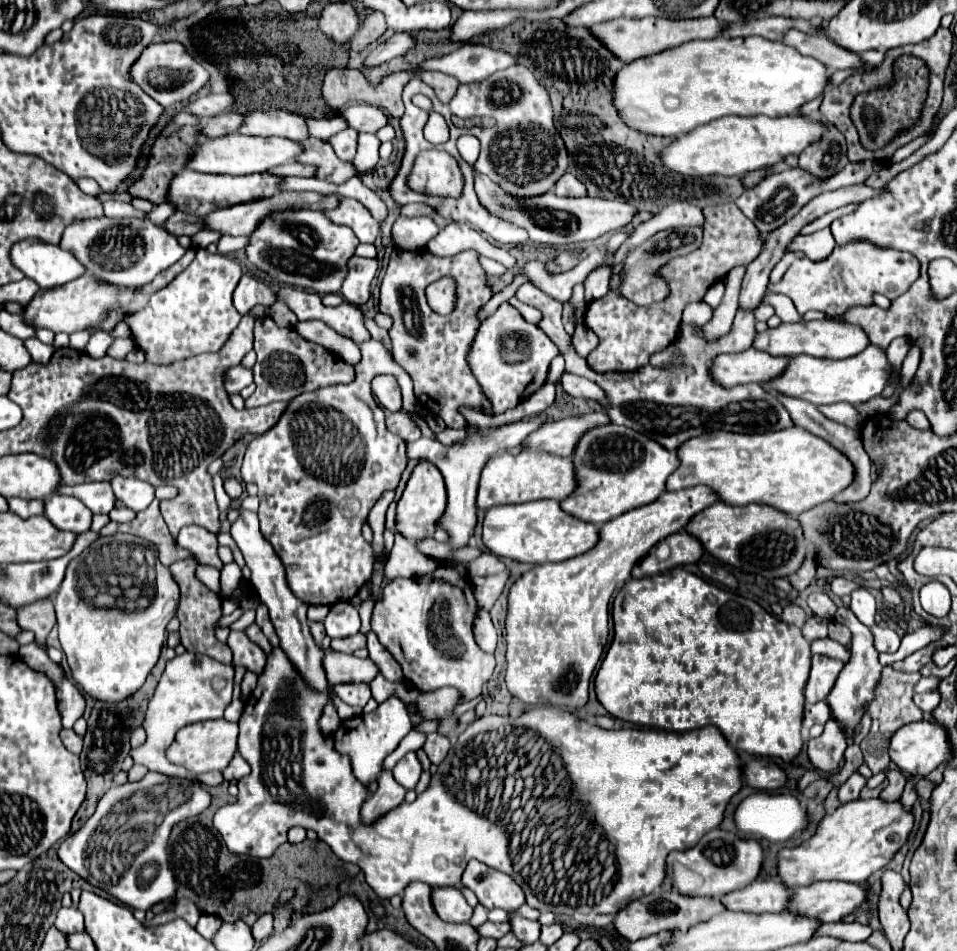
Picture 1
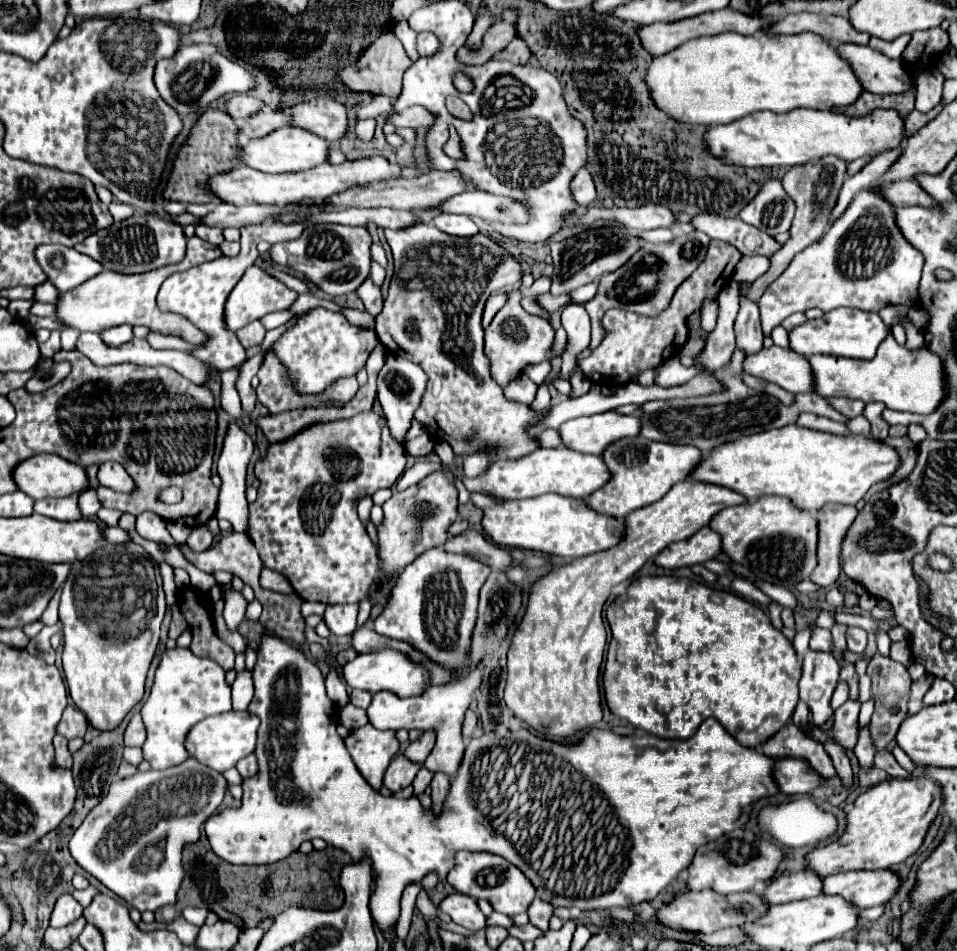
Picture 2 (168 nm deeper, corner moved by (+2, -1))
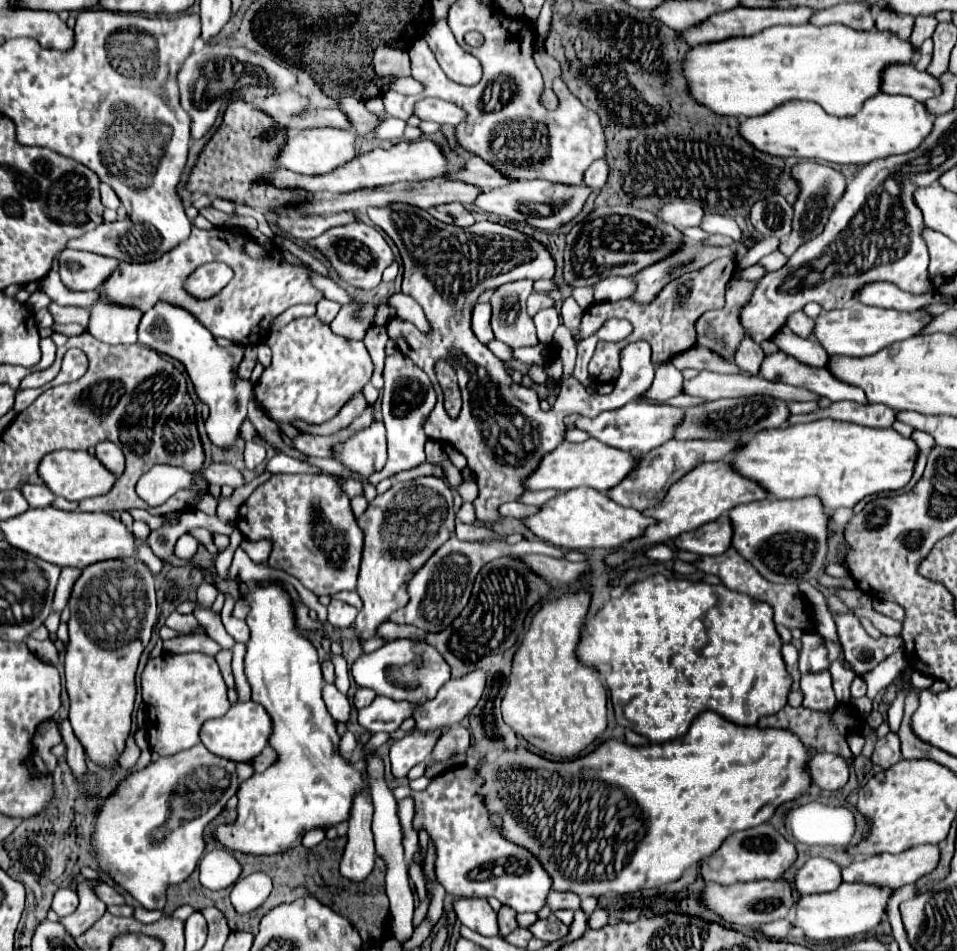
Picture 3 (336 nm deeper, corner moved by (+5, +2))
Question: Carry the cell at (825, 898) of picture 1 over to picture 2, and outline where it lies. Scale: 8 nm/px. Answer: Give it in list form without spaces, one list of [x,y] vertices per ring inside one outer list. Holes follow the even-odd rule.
[[[890,869],[848,871],[824,879],[824,893],[842,895],[860,909],[888,903],[900,889],[902,877]]]

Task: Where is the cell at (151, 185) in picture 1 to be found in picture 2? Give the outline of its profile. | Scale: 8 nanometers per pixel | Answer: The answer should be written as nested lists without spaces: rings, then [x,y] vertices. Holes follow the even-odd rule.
[[[208,109],[194,125],[186,145],[180,149],[174,161],[174,169],[164,189],[164,199],[184,203],[206,203],[212,207],[222,205],[224,201],[216,201],[212,193],[204,193],[204,181],[208,181],[212,173],[228,173],[228,169],[236,169],[236,165],[240,165],[240,161],[236,161],[236,149],[240,149],[236,145],[236,133],[238,127],[224,109]]]

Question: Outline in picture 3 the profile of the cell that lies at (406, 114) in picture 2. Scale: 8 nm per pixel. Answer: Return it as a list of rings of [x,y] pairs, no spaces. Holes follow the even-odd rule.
[[[423,98],[415,104],[415,116],[419,120],[429,120],[429,122],[455,126],[457,122],[461,122],[463,110],[449,104],[449,102],[437,100],[437,98]]]

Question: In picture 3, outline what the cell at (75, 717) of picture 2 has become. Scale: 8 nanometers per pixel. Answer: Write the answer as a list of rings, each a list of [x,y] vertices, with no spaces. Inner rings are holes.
[[[61,720],[61,722],[59,722],[59,732],[61,732],[61,736],[63,736],[63,742],[67,744],[67,762],[69,762],[71,770],[73,770],[77,776],[83,776],[83,772],[87,770],[85,756],[83,756],[83,746],[81,746],[81,742],[77,740],[77,736],[73,734],[73,728],[71,728],[69,720]]]

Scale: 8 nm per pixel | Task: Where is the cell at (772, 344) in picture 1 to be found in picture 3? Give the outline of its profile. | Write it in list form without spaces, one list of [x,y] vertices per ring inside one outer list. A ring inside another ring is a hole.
[[[855,300],[855,314],[853,314],[853,308],[841,308],[841,310],[819,314],[815,318],[815,328],[811,332],[811,338],[815,338],[827,350],[827,354],[871,356],[893,342],[915,336],[929,320],[931,318],[919,310],[913,314],[901,314],[897,310],[881,310],[881,308],[865,306]]]

